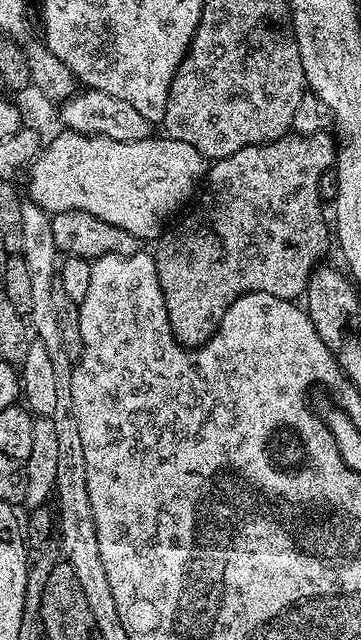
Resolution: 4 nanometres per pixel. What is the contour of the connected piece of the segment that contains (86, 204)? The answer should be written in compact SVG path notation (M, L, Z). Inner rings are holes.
M60 131L49 145L47 142L41 148L27 170L27 196L49 215L62 211L86 211L90 215L98 215L98 219L106 219L106 223L114 223L114 227L122 227L122 231L130 231L130 235L155 239L169 224L168 217L175 218L176 209L183 210L193 200L205 173L205 157L194 151L190 143L174 141L167 135L153 135L141 141L119 141Z

